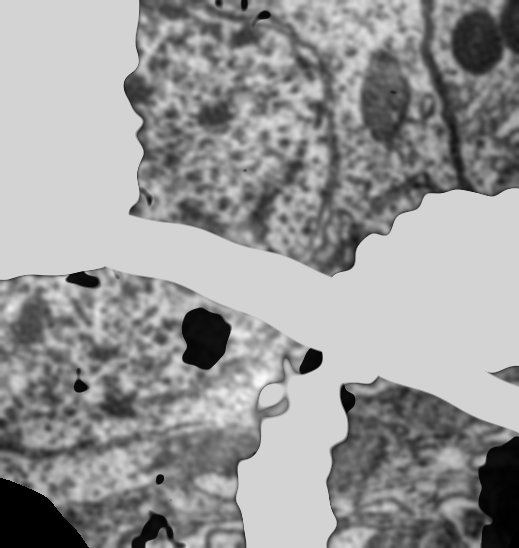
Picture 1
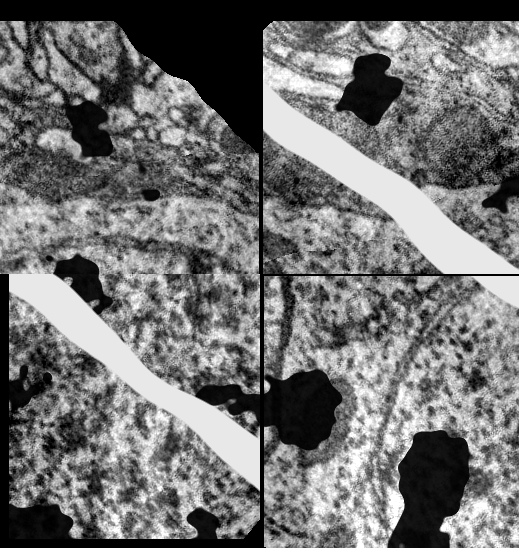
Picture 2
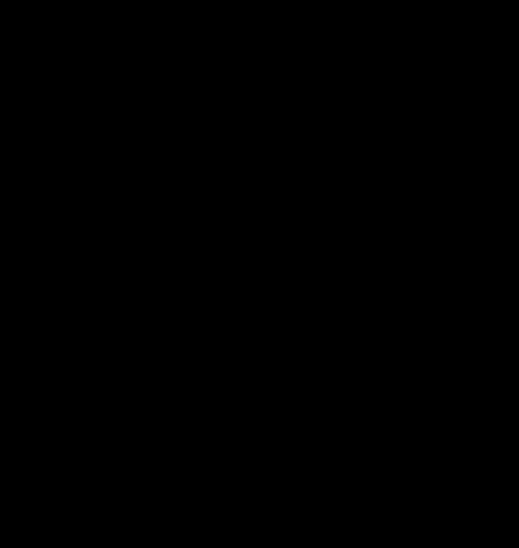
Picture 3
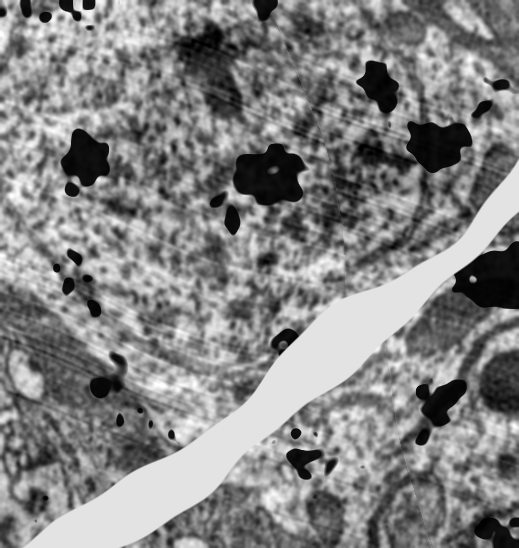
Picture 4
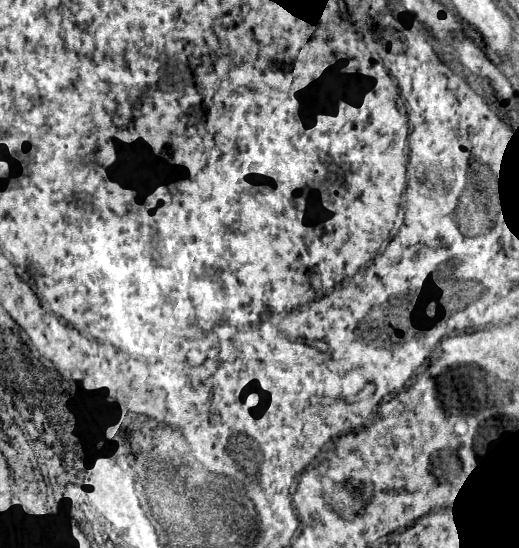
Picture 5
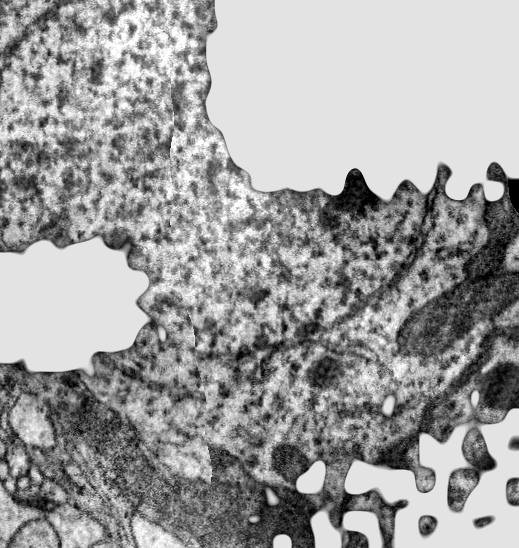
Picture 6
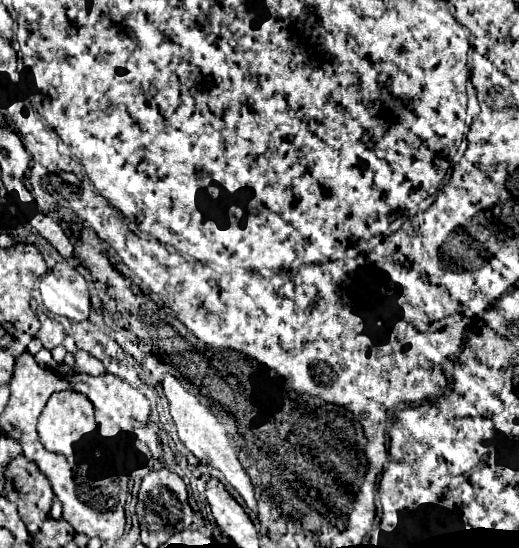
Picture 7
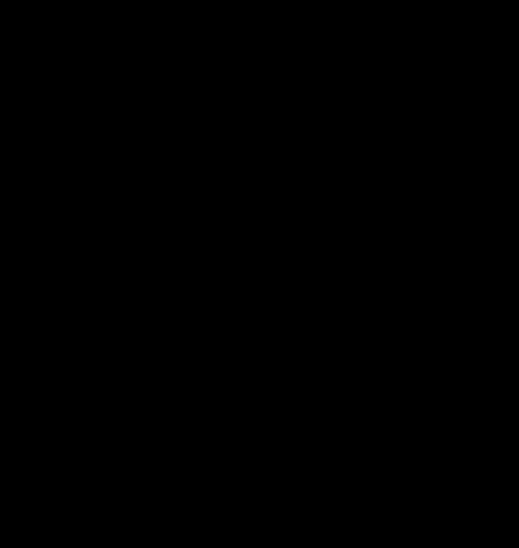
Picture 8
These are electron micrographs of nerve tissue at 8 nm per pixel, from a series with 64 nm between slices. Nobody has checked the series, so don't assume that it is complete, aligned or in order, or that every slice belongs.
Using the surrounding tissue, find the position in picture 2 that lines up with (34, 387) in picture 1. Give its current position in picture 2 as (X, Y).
(224, 322)

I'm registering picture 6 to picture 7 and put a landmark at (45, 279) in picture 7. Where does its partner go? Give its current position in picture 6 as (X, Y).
(10, 406)

